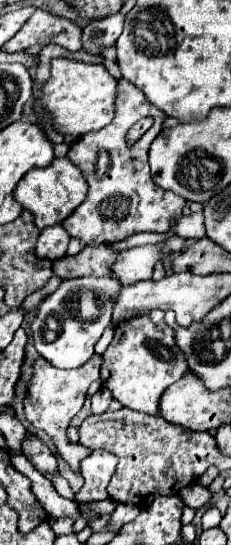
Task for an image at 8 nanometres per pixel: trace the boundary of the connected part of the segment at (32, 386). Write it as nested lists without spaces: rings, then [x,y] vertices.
[[[93,355],[85,365],[77,367],[77,369],[71,369],[71,371],[65,371],[65,369],[55,369],[55,367],[49,367],[49,363],[45,359],[37,359],[33,363],[33,375],[27,383],[27,395],[23,399],[23,407],[25,407],[25,415],[27,415],[27,421],[37,427],[37,429],[43,429],[55,443],[59,455],[75,469],[79,471],[79,461],[83,457],[89,455],[89,449],[81,447],[79,443],[69,443],[67,441],[67,427],[69,427],[69,421],[75,417],[75,413],[83,407],[85,403],[85,397],[87,397],[87,389],[93,381],[99,379],[99,369],[101,369],[101,355]]]

